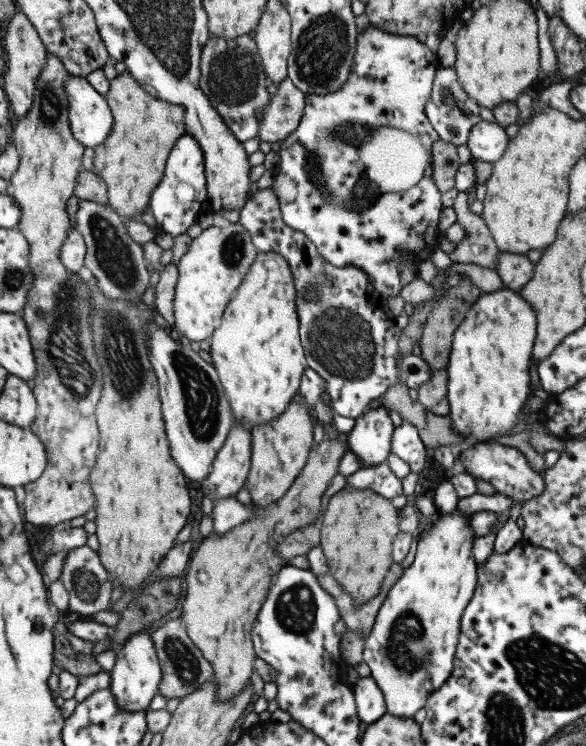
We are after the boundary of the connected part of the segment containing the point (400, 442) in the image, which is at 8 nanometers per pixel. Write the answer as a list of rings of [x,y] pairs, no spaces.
[[[408,422],[395,427],[391,438],[391,453],[404,460],[414,474],[422,472],[429,458],[429,450],[422,442],[418,429]]]

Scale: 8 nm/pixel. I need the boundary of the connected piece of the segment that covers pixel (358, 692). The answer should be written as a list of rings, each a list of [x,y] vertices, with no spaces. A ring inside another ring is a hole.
[[[360,677],[352,687],[357,713],[362,722],[372,724],[387,712],[382,690],[371,677]]]

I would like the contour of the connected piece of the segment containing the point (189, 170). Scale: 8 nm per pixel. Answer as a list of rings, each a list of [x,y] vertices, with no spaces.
[[[184,134],[175,141],[168,158],[164,176],[150,195],[149,207],[157,222],[157,228],[164,233],[178,236],[201,218],[202,204],[208,200],[207,180],[202,147],[192,135]]]

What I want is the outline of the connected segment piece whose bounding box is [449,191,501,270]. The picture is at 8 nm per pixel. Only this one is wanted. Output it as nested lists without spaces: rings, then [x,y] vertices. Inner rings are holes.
[[[458,191],[451,207],[456,212],[456,222],[462,225],[466,234],[464,240],[450,252],[450,260],[454,264],[474,263],[497,270],[497,260],[501,250],[497,247],[485,220],[469,209],[467,193]]]

